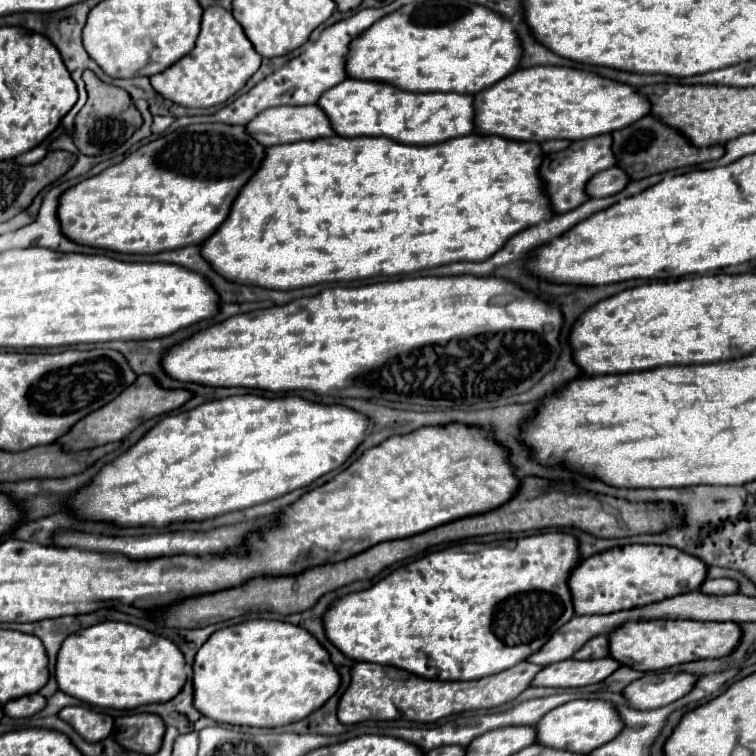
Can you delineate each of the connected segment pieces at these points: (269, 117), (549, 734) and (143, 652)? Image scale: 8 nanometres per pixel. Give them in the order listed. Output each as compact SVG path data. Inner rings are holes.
M313 104L313 106L277 106L275 110L263 110L263 114L259 114L259 118L253 118L247 124L247 130L251 130L251 134L255 134L255 138L259 138L259 142L263 142L265 146L335 136L335 130L331 128L327 114L317 104Z
M573 700L567 702L541 718L537 724L537 744L563 748L569 752L587 754L605 742L611 742L623 730L623 718L617 708L607 700Z
M99 622L63 640L57 654L55 680L61 692L85 704L99 708L115 708L115 710L133 710L143 704L171 700L185 684L187 676L185 676L185 658L171 640L127 622Z

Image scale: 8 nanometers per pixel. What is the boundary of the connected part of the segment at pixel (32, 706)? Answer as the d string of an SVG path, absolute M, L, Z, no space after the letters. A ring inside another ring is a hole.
M29 694L3 704L3 712L11 718L25 718L25 716L33 716L43 706L45 706L45 698L41 694Z

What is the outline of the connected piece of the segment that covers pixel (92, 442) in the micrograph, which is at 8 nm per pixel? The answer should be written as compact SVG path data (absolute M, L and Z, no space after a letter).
M141 374L141 376L137 376L137 380L127 390L123 390L123 394L119 394L119 398L115 398L115 402L109 402L107 406L103 406L103 410L95 410L95 414L89 414L87 418L79 420L73 426L73 430L67 432L67 436L59 438L59 444L65 450L81 450L81 448L103 446L107 442L123 440L129 432L133 432L145 420L151 420L155 416L177 410L191 398L193 398L193 392L189 392L189 390L161 388L159 382L153 376Z

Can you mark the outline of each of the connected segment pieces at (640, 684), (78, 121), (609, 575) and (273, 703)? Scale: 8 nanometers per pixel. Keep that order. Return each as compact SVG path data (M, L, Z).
M649 672L629 684L623 694L637 710L651 710L683 698L687 692L691 692L699 678L701 676L689 672Z
M91 70L83 72L83 82L87 86L89 100L83 106L83 110L75 118L75 132L73 132L73 144L79 152L87 156L99 156L117 150L121 144L125 144L135 130L143 124L141 114L133 106L129 94L117 86L109 86L101 82Z
M629 544L581 560L571 570L567 584L577 616L613 614L631 608L643 608L647 604L673 598L681 592L693 592L705 580L705 574L707 566L701 560L671 546Z
M245 620L219 628L197 650L193 662L193 706L219 724L277 728L307 718L323 706L339 688L341 678L329 660L329 652L303 628L277 620Z

